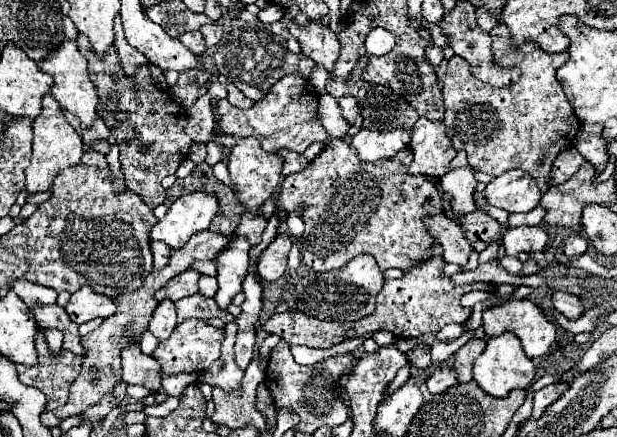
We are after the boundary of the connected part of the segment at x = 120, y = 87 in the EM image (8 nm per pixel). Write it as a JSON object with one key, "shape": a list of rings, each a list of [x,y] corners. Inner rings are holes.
{"shape":[[[78,35],[78,47],[88,61],[90,81],[96,85],[100,97],[98,113],[104,119],[104,123],[110,127],[120,147],[120,163],[122,163],[126,187],[138,193],[142,201],[154,209],[166,199],[166,191],[160,185],[162,179],[166,175],[174,175],[178,165],[190,153],[192,139],[184,133],[188,115],[184,107],[172,99],[170,91],[162,91],[152,85],[152,77],[148,77],[148,65],[140,67],[136,75],[128,77],[120,67],[114,45],[108,51],[108,57],[104,59],[92,53],[92,47],[84,35]]]}

